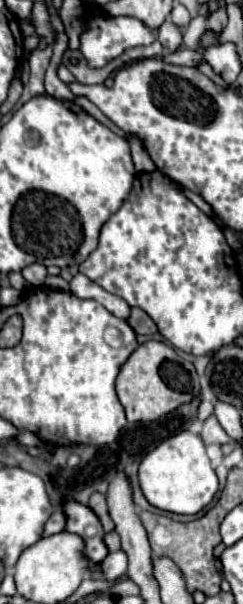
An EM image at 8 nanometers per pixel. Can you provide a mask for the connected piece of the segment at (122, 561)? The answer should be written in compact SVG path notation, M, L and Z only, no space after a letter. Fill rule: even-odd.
M122 550L108 554L106 560L102 562L102 578L116 582L118 578L122 578L126 574L126 568L128 568L128 558L126 558L126 554L122 554Z

